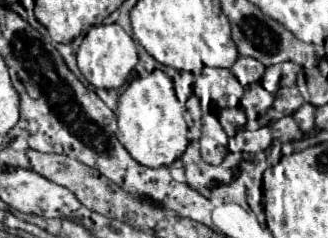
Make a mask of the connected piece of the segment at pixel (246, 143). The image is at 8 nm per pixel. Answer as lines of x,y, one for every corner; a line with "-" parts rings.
262,127
258,131
246,131
242,129
236,139
240,141
240,151
248,151
248,153
256,153
256,151
264,151
270,147
272,143
272,133
270,127

